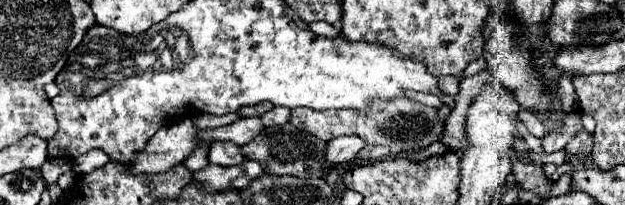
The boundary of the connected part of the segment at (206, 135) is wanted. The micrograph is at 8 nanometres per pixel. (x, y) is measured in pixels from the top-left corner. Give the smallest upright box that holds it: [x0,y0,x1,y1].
[198,118,264,144]

